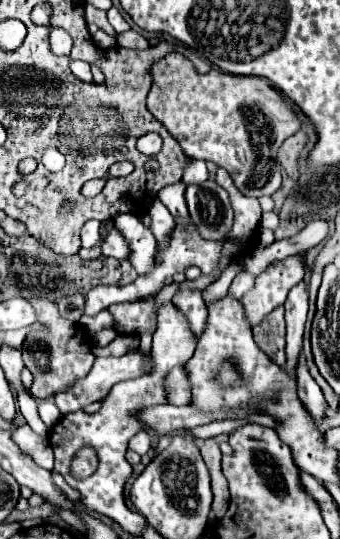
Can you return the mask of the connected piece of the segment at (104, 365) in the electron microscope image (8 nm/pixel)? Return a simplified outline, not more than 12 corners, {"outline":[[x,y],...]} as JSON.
{"outline":[[137,350],[97,358],[55,402],[69,414],[103,400],[117,382],[151,372]]}

